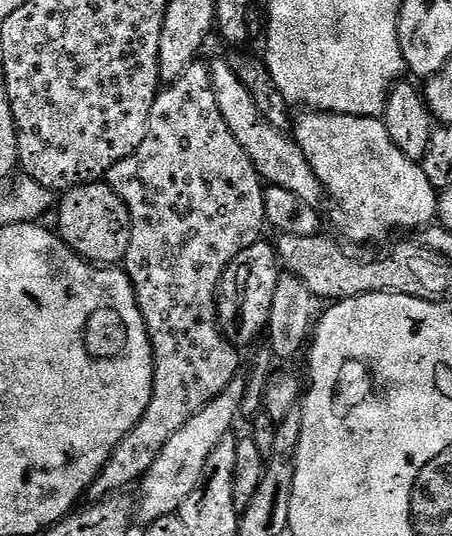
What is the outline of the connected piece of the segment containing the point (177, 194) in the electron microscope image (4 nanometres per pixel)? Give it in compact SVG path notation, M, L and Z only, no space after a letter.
M200 60L192 62L190 68L186 68L186 72L182 72L182 76L178 76L178 80L165 85L156 95L154 108L150 108L146 140L142 140L140 147L130 156L126 156L126 160L114 164L114 168L110 168L106 179L109 188L118 192L118 196L124 201L130 212L130 220L132 221L130 248L124 257L122 269L132 281L132 287L138 300L138 308L142 312L144 323L148 329L148 339L152 345L154 380L152 381L152 399L142 416L142 420L138 420L136 427L116 445L110 460L106 460L106 464L98 472L98 476L88 486L87 497L92 502L101 502L103 498L110 498L117 492L127 491L127 486L135 487L140 479L146 476L146 472L150 472L150 464L154 464L154 460L158 460L158 452L162 452L162 448L166 448L166 440L170 440L170 436L174 436L174 432L178 432L178 428L182 428L182 424L186 424L186 420L190 420L190 416L202 412L202 408L206 408L206 404L210 404L210 400L214 400L214 396L222 393L241 373L241 351L224 337L224 333L220 330L220 324L216 320L216 291L220 288L222 276L228 271L229 264L235 260L238 252L242 252L261 241L263 234L260 233L266 230L264 216L265 183L262 181L259 172L254 168L250 156L246 156L242 144L238 144L238 140L234 140L234 132L230 132L226 120L222 120L222 112L218 108L218 100L214 96L211 69L207 65L203 66L202 62Z

